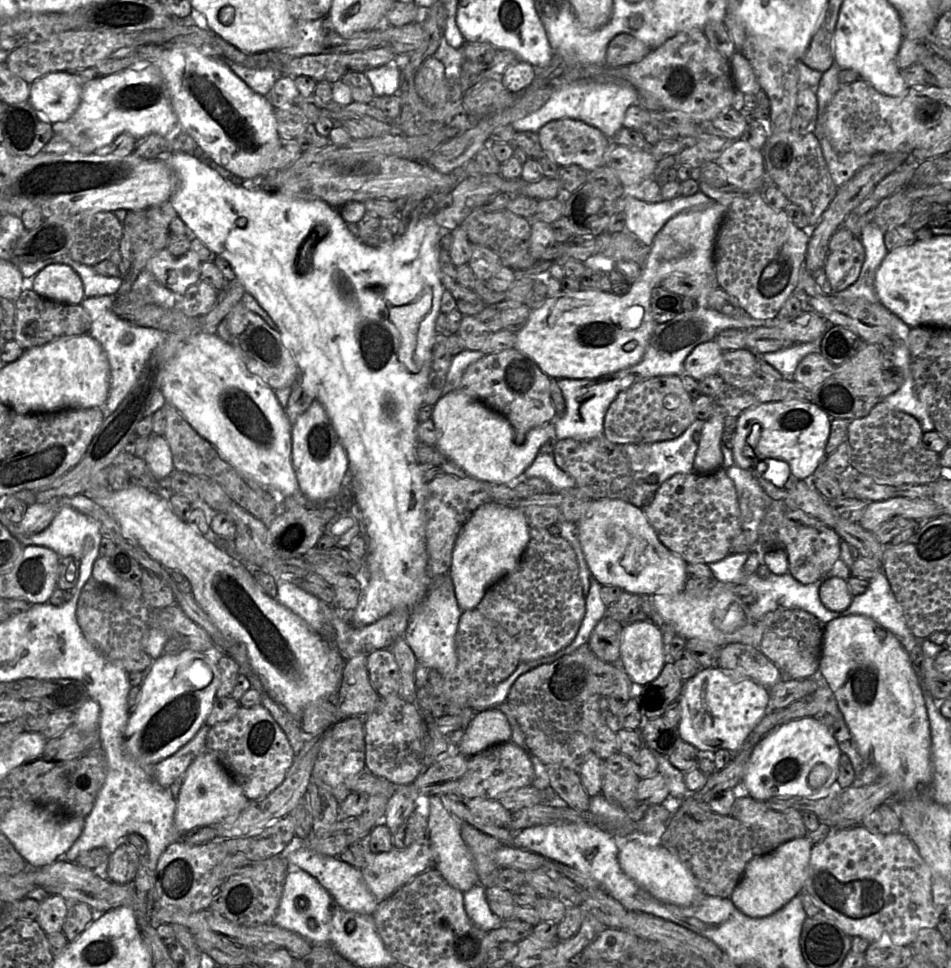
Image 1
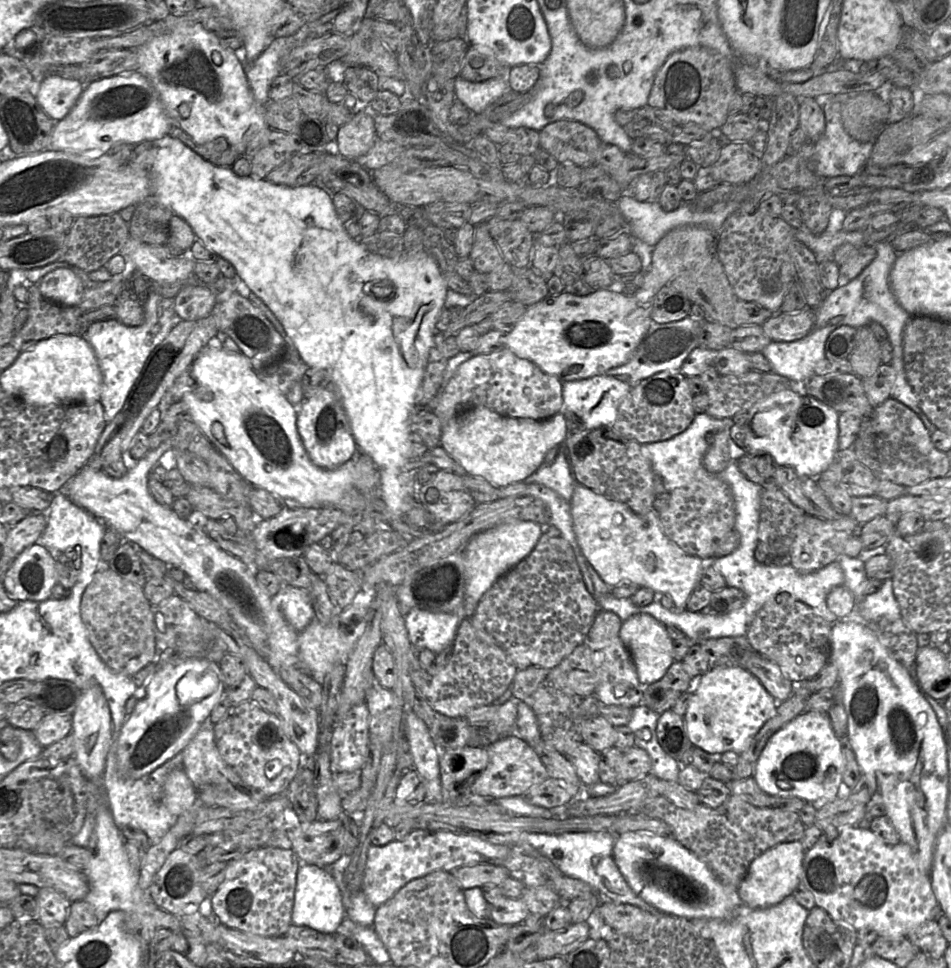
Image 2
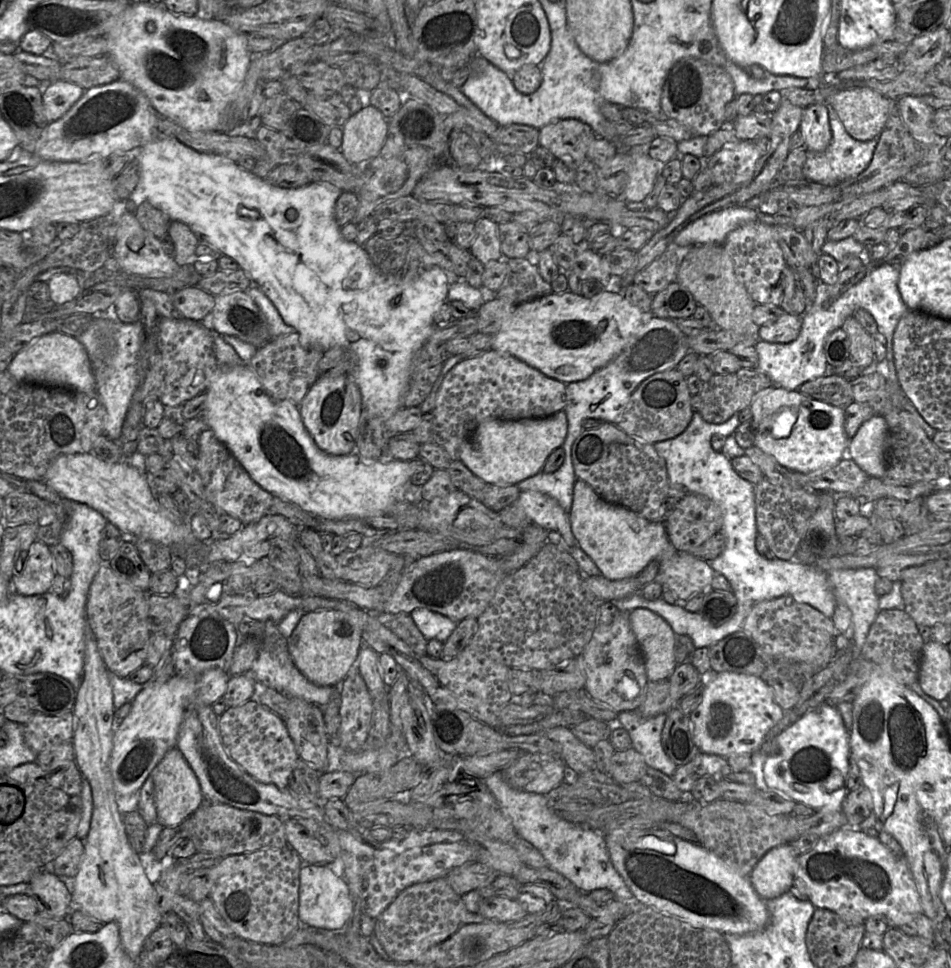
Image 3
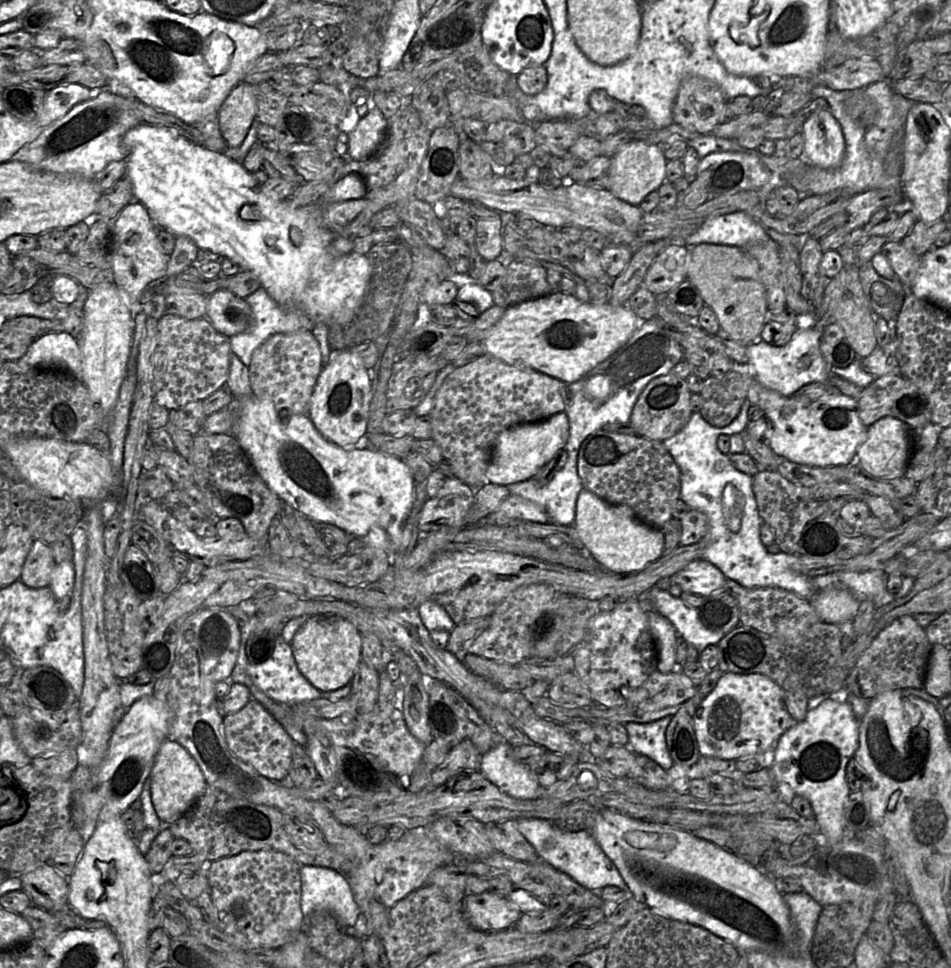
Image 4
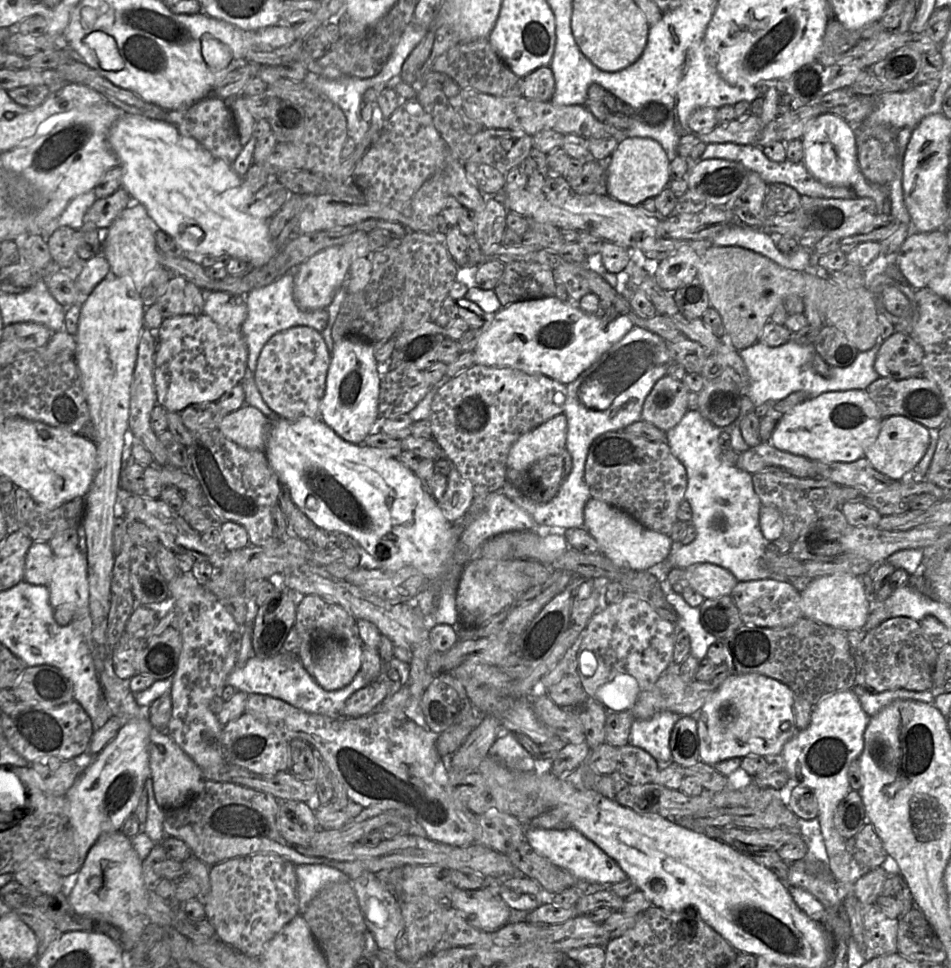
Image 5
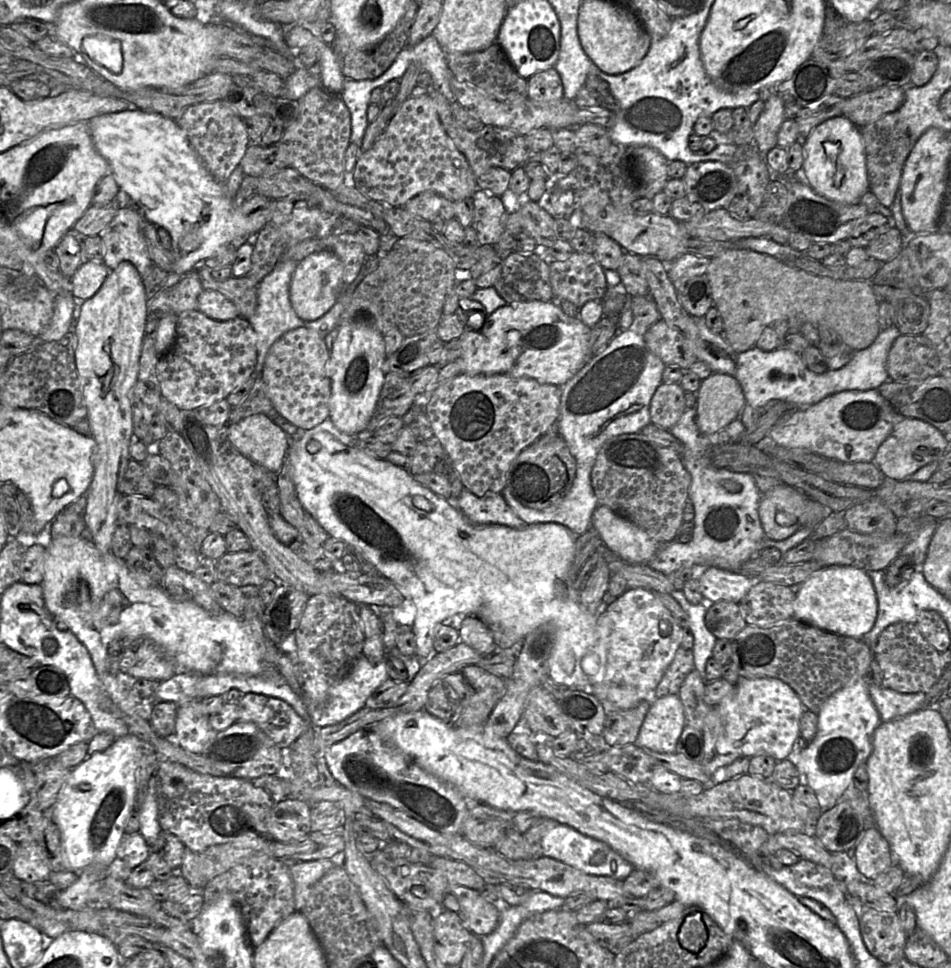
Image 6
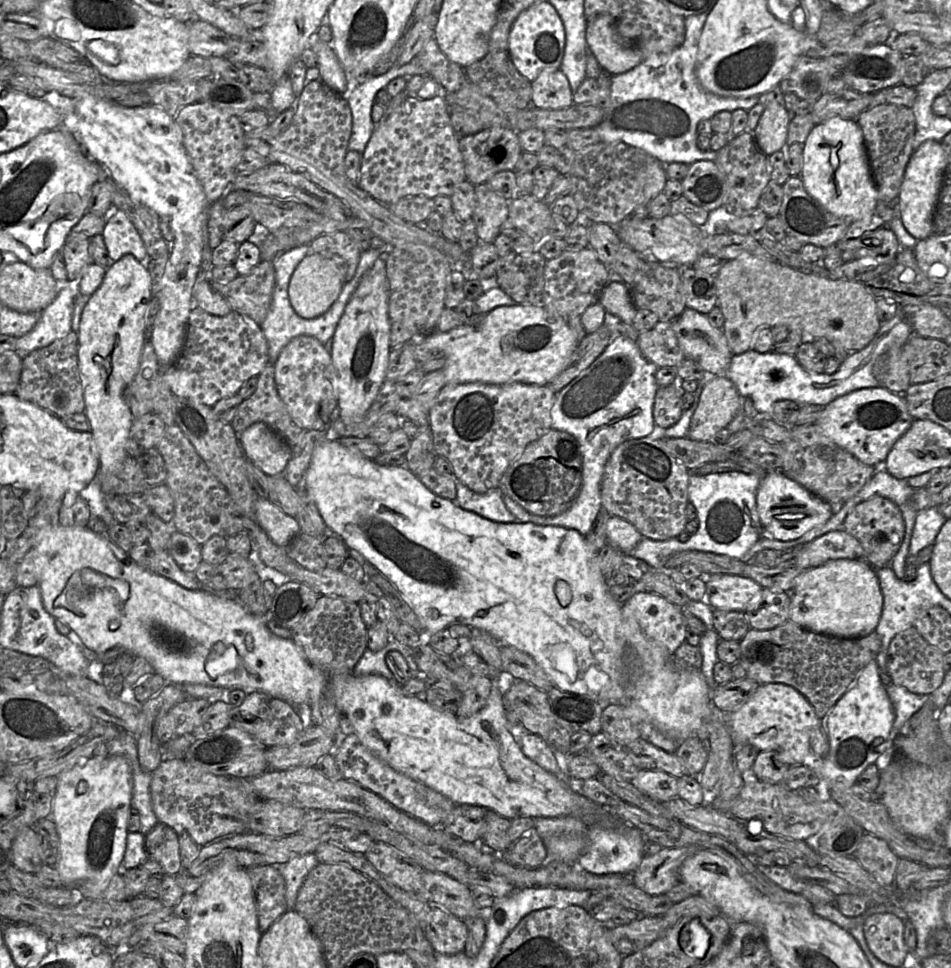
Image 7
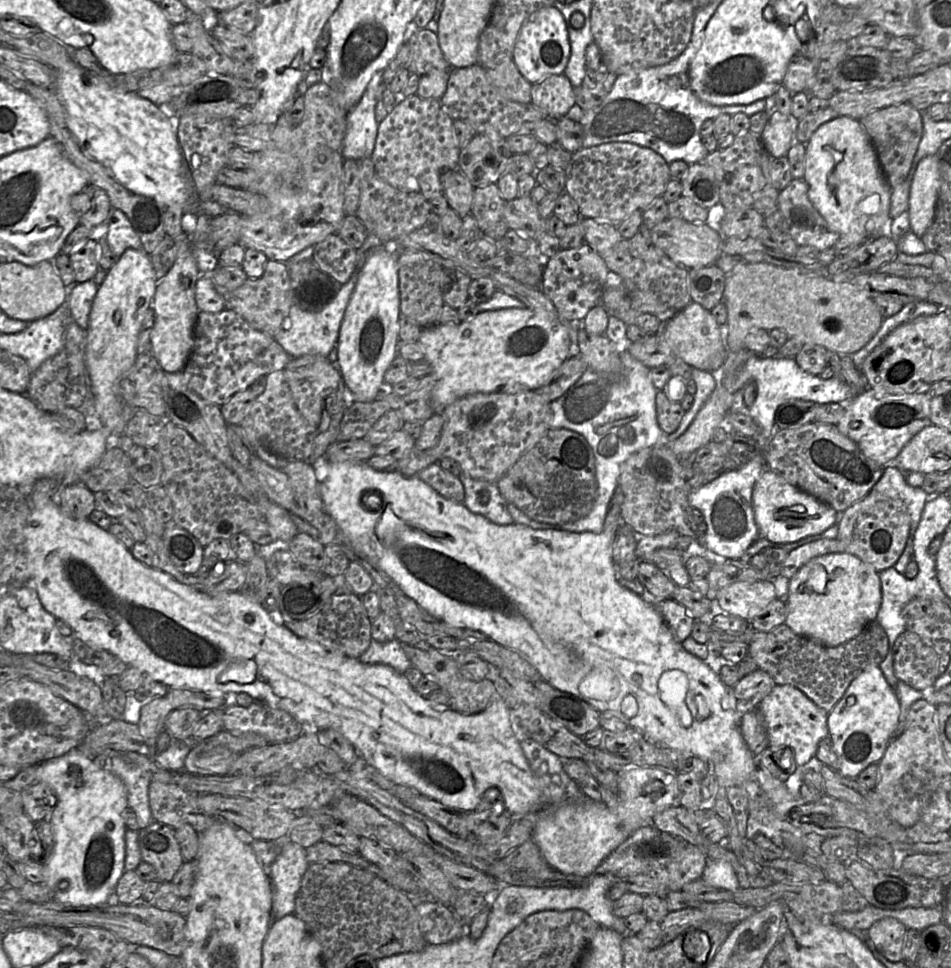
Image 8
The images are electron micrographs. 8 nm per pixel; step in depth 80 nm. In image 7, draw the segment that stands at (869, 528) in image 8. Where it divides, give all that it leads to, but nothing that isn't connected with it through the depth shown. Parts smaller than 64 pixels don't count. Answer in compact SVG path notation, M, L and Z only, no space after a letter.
M873 497L856 505L846 516L841 530L855 537L862 545L866 562L875 570L890 566L905 535L905 522L900 508L891 500Z

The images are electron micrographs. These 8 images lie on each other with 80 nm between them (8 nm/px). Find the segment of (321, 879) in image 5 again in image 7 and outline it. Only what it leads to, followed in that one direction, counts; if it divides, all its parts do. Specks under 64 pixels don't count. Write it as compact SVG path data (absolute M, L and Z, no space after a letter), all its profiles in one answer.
M307 853L276 865L286 885L287 908L294 909L299 890L309 872L320 863L314 853Z

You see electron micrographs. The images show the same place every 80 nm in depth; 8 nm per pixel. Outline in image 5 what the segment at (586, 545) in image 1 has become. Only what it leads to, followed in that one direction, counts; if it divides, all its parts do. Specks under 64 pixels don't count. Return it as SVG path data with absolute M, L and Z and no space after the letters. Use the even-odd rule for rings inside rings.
M593 497L584 506L583 527L595 538L600 552L621 569L648 570L665 561L676 547L668 535L646 528L627 512ZM712 563L696 564L686 571L688 585L705 599L730 596L739 582L730 571Z

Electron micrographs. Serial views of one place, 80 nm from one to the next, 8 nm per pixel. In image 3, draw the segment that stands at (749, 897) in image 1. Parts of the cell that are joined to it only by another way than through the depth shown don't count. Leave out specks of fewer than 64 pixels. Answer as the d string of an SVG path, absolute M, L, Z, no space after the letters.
M791 844L770 849L749 875L756 893L765 901L787 892L795 878L798 854Z

